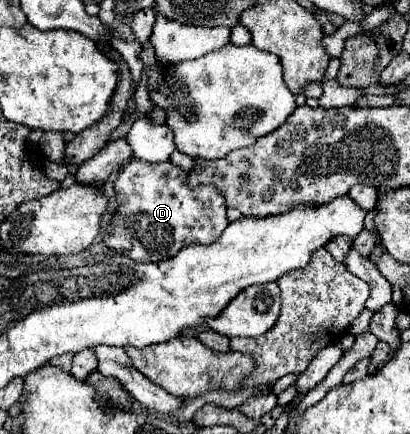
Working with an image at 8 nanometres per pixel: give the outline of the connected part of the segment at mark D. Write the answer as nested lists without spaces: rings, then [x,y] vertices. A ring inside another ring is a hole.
[[[132,160],[116,180],[118,210],[114,212],[106,244],[134,262],[160,262],[190,244],[212,244],[228,226],[224,196],[210,184],[196,190],[186,186],[186,172],[172,162],[148,164]]]

